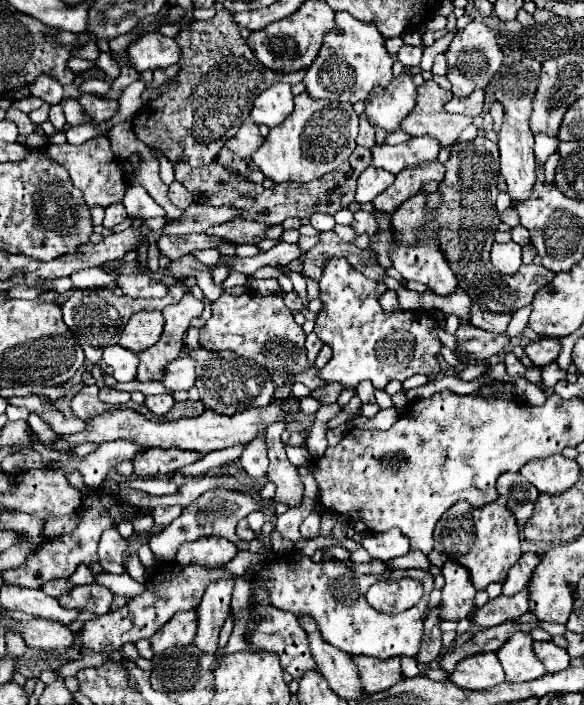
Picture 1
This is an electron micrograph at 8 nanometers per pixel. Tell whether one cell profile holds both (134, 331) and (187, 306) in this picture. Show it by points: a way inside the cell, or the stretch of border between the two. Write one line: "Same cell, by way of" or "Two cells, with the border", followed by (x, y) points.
Two cells, with the border (138, 354), (149, 349), (160, 340), (165, 325), (162, 312)

